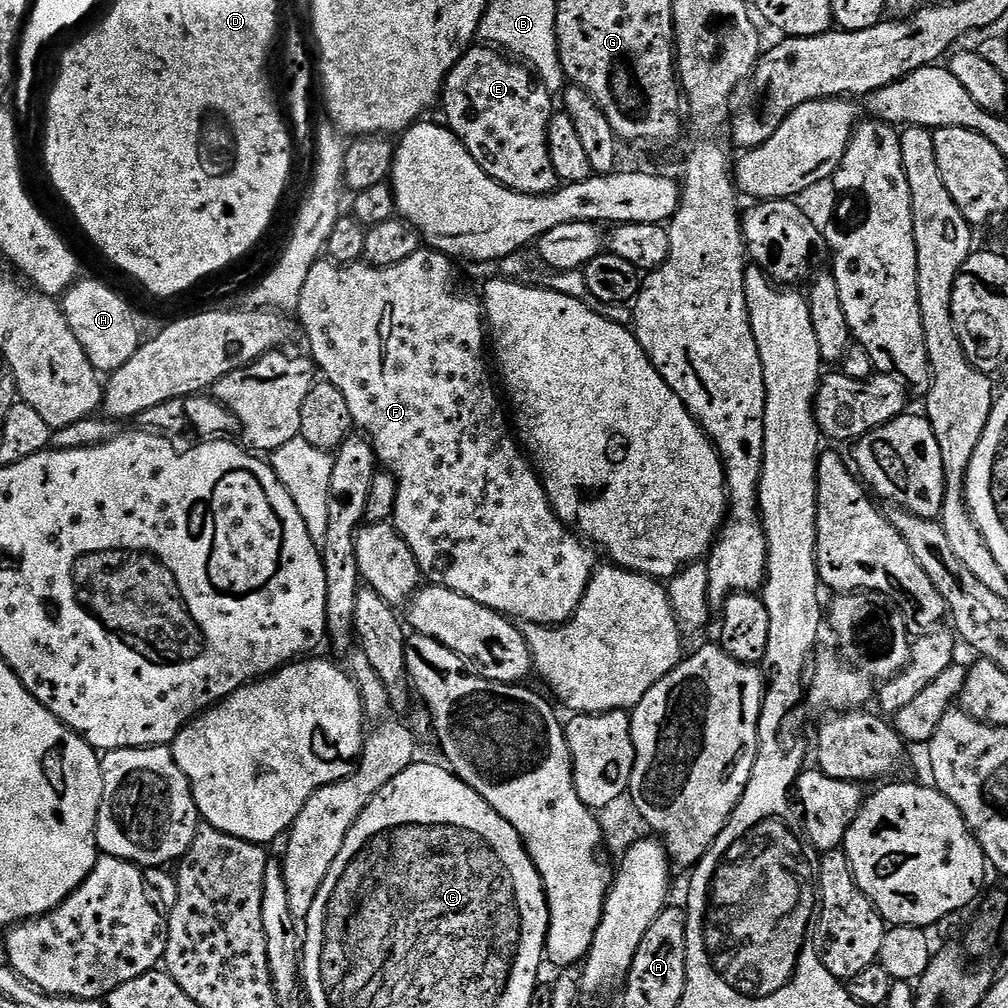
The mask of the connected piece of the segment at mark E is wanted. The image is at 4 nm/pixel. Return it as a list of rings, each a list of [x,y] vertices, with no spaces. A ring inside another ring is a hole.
[[[473,46],[444,79],[443,119],[460,139],[462,146],[470,150],[470,158],[474,158],[474,162],[478,162],[478,166],[482,166],[482,170],[494,178],[494,182],[522,194],[544,196],[548,192],[555,192],[558,187],[554,162],[550,162],[548,149],[548,127],[554,115],[552,100],[553,93],[548,92],[546,86],[523,63],[491,46]]]

